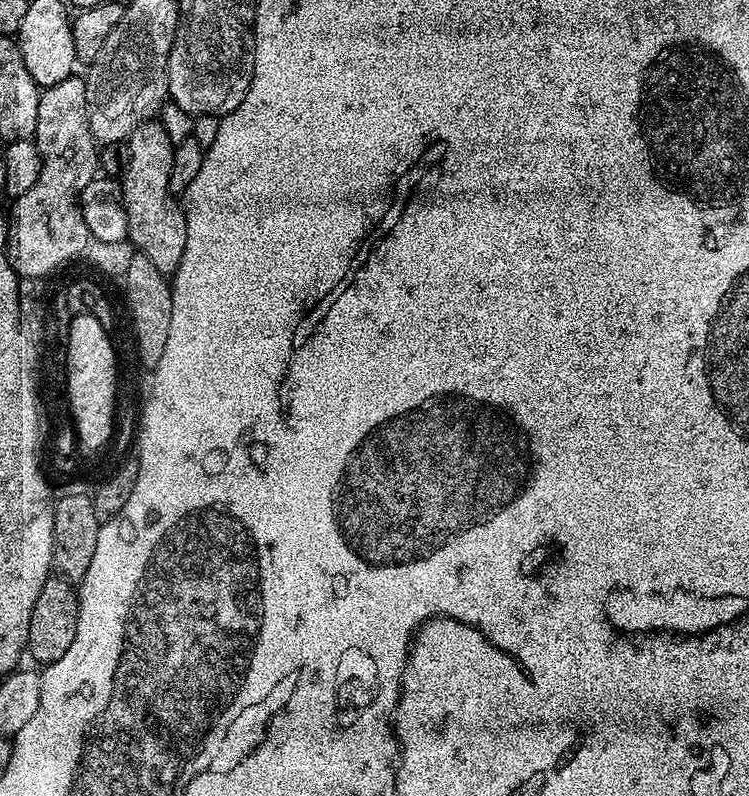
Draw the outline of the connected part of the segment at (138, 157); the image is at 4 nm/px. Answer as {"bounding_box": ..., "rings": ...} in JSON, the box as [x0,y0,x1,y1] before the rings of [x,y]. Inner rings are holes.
{"bounding_box":[122,119,186,274],"rings":[[[155,119],[144,121],[133,130],[126,143],[130,150],[130,166],[126,166],[126,174],[122,177],[124,190],[124,209],[128,219],[128,240],[136,247],[135,251],[144,256],[158,270],[165,274],[175,273],[186,246],[186,218],[181,201],[171,190],[170,174],[174,140],[168,137],[163,123]]]}

